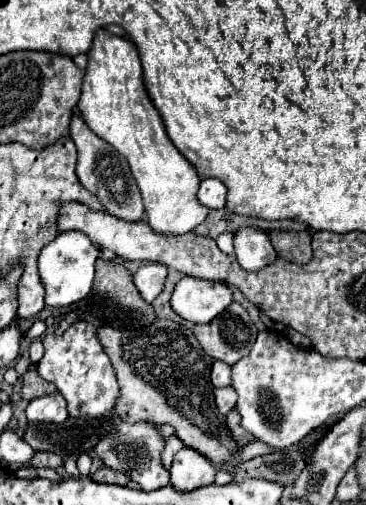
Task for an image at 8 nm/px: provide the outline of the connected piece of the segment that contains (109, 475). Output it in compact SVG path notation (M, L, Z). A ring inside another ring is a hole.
M107 466L99 468L95 474L93 474L93 480L95 482L103 482L103 484L119 484L119 486L125 486L129 482L127 474L121 472L121 470L111 470Z

